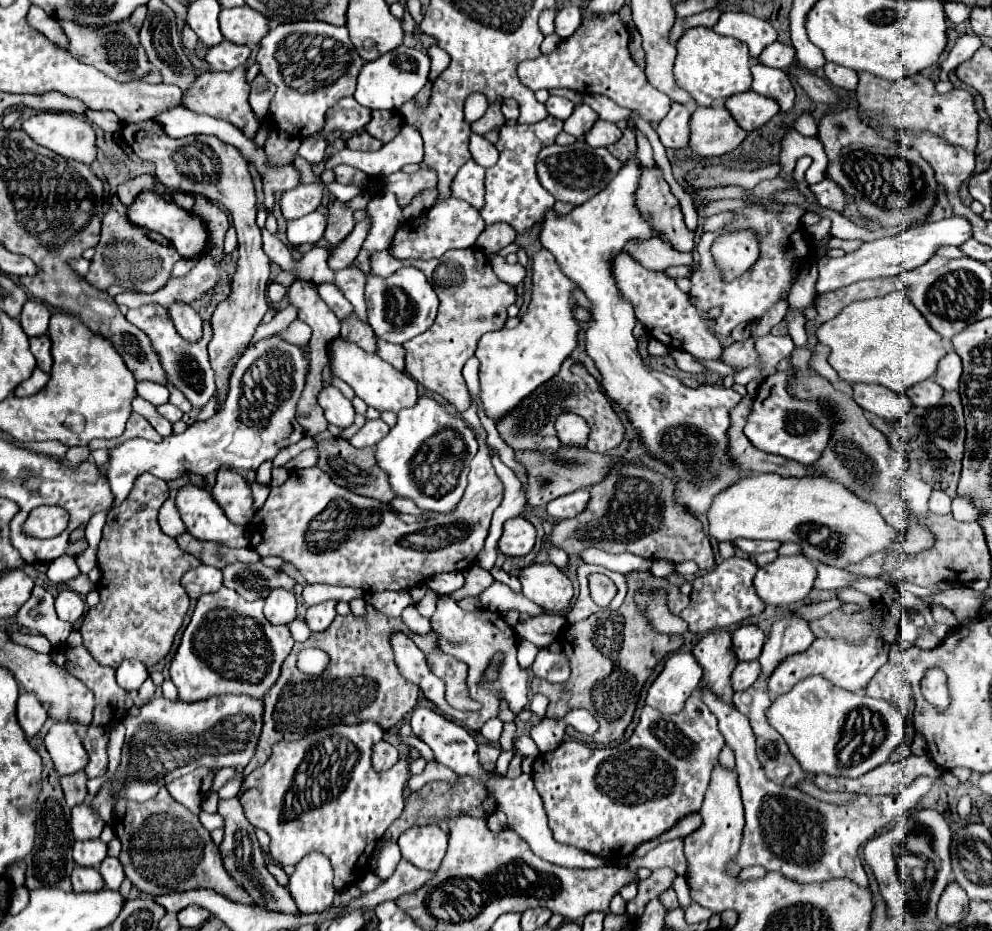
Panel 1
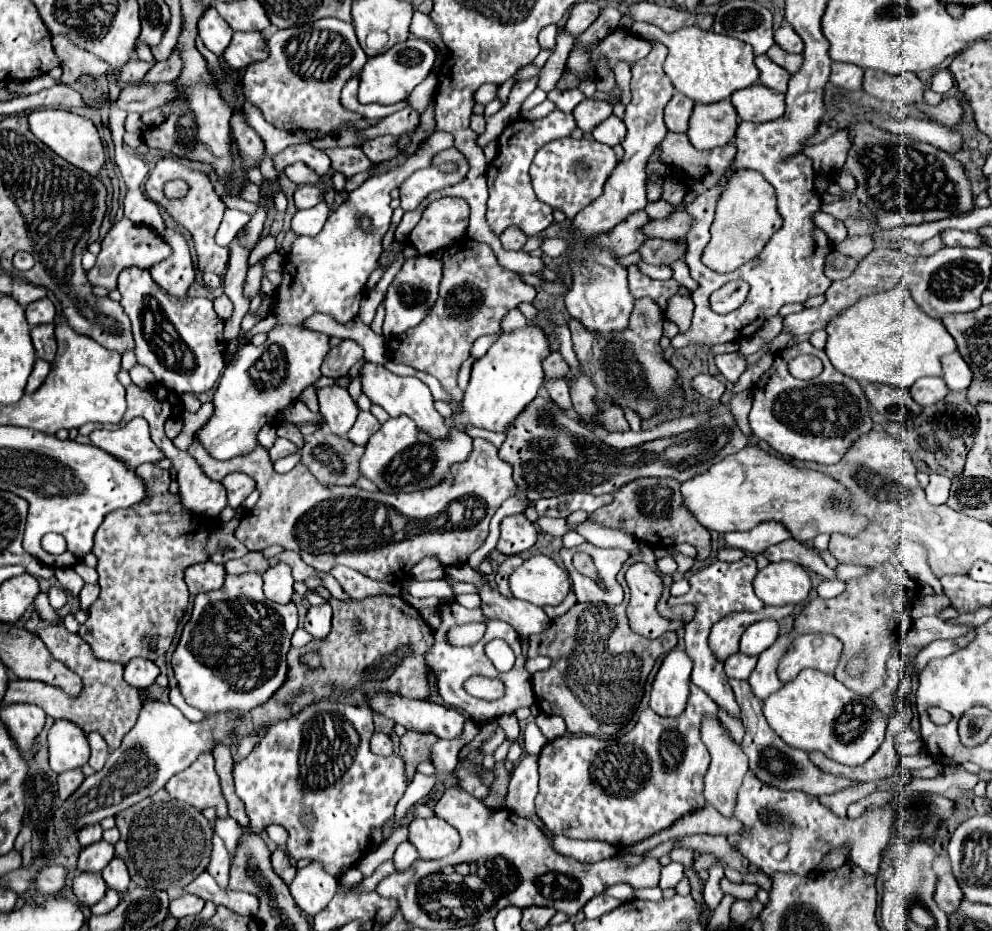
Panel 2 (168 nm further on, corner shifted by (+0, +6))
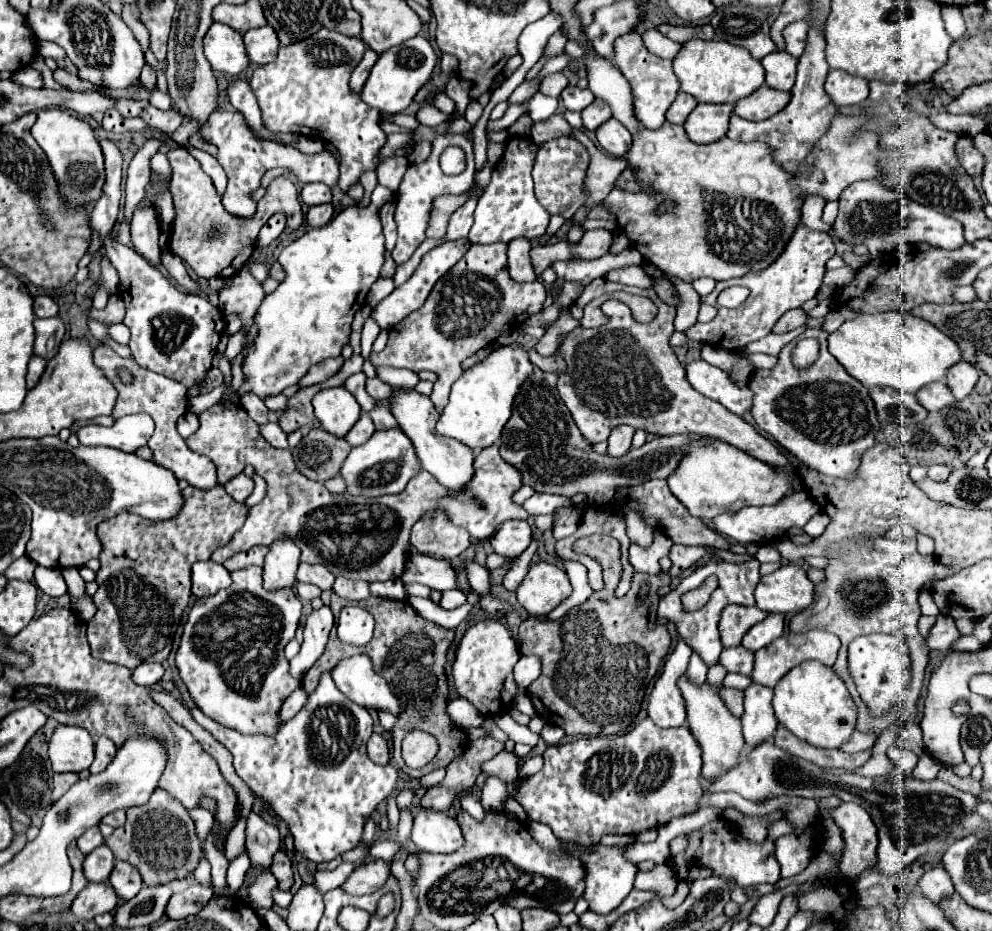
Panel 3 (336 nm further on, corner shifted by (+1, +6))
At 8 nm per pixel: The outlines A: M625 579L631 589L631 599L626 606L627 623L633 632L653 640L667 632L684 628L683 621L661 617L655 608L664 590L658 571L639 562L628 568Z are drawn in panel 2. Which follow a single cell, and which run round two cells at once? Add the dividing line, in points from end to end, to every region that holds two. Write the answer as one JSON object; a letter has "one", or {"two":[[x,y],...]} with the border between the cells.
{"A":"one"}

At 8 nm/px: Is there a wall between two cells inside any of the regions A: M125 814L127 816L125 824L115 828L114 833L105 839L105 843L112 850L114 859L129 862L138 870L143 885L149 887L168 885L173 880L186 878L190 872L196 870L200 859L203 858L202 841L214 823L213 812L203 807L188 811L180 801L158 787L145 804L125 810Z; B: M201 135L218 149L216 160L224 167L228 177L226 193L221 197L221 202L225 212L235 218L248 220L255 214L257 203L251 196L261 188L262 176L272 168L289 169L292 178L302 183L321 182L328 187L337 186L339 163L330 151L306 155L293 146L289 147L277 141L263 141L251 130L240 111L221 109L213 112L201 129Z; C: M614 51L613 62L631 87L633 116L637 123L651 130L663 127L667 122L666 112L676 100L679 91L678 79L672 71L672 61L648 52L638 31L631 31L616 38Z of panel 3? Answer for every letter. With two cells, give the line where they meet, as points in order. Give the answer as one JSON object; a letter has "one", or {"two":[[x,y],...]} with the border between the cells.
{"A":{"two":[[189,811],[188,814],[195,825],[195,832],[201,841]]},"B":"one","C":"one"}

